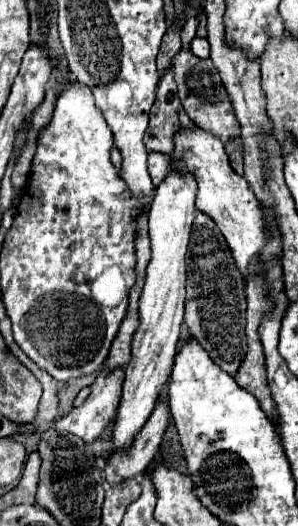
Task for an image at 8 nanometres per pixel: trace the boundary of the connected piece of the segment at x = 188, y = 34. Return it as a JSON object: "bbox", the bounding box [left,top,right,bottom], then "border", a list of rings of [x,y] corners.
{"bbox":[181,16,199,44],"border":[[[191,16],[191,18],[185,20],[183,30],[181,30],[181,40],[183,40],[183,44],[189,44],[189,42],[195,38],[197,26],[199,26],[199,16]]]}

